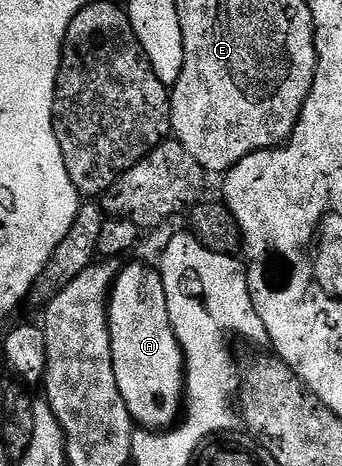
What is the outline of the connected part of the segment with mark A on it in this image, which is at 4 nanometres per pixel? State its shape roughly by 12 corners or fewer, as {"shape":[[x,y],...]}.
{"shape":[[124,267],[109,293],[117,390],[136,425],[185,404],[163,277]]}

